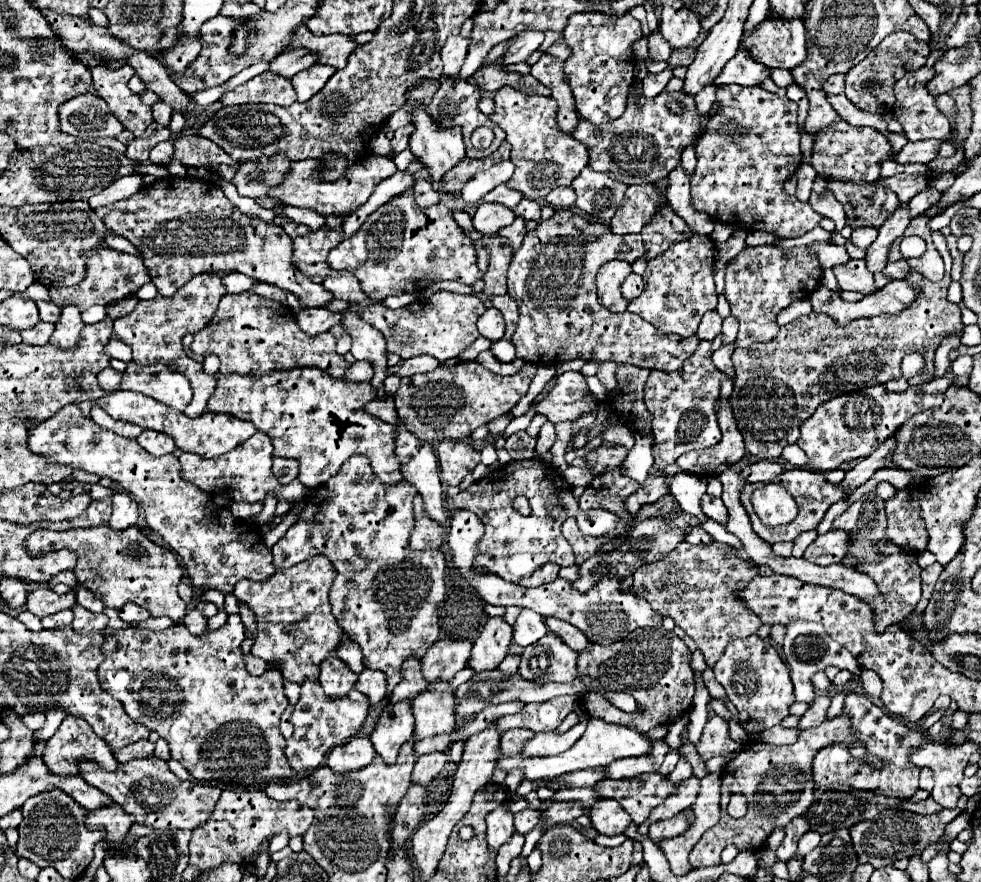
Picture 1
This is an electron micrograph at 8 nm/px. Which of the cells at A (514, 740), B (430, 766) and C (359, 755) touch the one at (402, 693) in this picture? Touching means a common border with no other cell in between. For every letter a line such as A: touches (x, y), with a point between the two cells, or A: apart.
A: apart
B: apart
C: apart

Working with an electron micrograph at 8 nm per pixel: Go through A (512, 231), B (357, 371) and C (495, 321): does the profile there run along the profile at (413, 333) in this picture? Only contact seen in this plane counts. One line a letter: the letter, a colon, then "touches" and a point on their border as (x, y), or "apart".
A: apart
B: apart
C: touches (476, 323)

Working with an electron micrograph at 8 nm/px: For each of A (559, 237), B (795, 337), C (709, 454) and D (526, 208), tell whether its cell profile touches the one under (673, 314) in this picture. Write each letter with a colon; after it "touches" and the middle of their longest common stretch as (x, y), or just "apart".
A: touches (657, 328)
B: apart
C: apart
D: apart

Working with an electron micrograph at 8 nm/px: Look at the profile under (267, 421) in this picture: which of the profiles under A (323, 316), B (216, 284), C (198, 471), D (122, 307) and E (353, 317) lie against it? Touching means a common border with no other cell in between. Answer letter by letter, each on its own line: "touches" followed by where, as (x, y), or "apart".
A: apart
B: touches (211, 395)
C: touches (269, 439)
D: apart
E: touches (373, 389)

